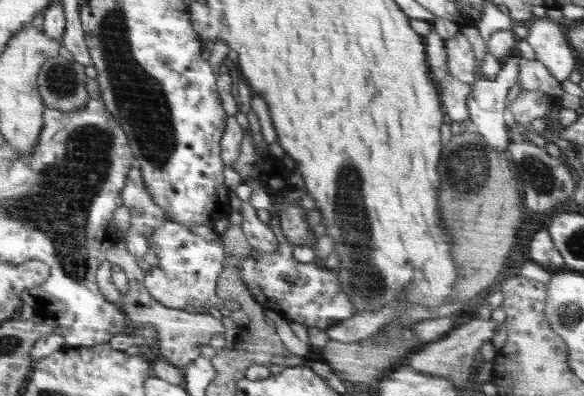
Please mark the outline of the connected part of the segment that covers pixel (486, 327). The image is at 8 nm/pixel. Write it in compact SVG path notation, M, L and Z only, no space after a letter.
M479 318L465 323L465 326L461 325L455 329L453 327L443 337L439 338L439 341L433 341L433 343L427 343L423 345L421 349L416 351L416 354L412 354L408 357L406 365L411 367L415 371L419 371L425 374L432 374L435 371L435 375L441 375L442 377L451 376L459 380L459 375L463 377L463 369L469 371L472 364L473 357L485 342L491 344L492 338L497 334L498 326L493 319L481 320Z

